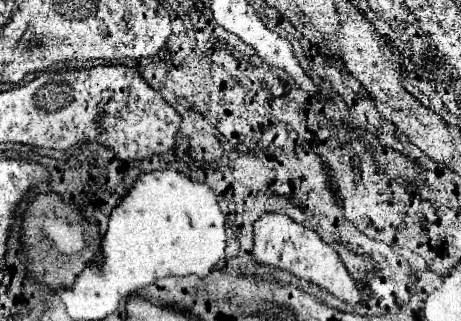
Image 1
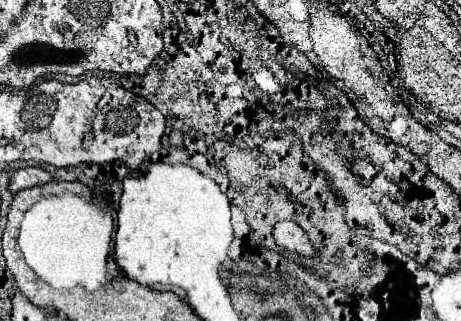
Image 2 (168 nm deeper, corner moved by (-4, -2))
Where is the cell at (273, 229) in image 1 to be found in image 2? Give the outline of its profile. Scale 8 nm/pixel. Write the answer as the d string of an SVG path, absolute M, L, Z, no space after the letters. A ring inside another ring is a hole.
M284 220L284 222L278 222L274 226L274 238L278 242L280 248L286 248L286 250L296 250L298 254L304 254L304 256L314 256L316 250L312 248L306 232L302 228L298 228L294 222L290 220Z

